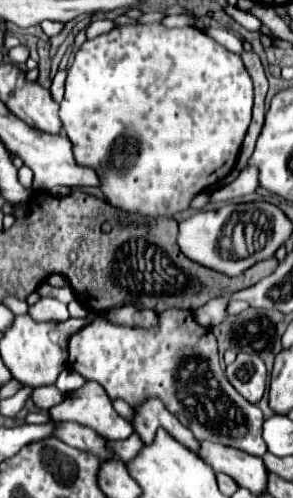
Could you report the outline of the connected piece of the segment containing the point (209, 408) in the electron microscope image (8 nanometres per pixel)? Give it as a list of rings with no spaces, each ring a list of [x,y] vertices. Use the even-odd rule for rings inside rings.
[[[165,310],[159,314],[159,324],[155,328],[143,330],[143,328],[131,328],[131,326],[113,326],[107,322],[107,318],[97,316],[93,324],[87,324],[87,328],[81,328],[69,338],[69,366],[79,372],[85,380],[99,382],[111,400],[125,400],[129,406],[139,406],[147,398],[159,398],[165,408],[185,424],[193,436],[203,442],[219,442],[237,450],[243,450],[253,456],[263,456],[267,452],[267,446],[261,438],[261,426],[263,426],[263,414],[261,410],[247,402],[225,378],[221,366],[219,366],[219,354],[217,354],[217,340],[209,328],[199,326],[193,320],[193,314],[189,310]]]

